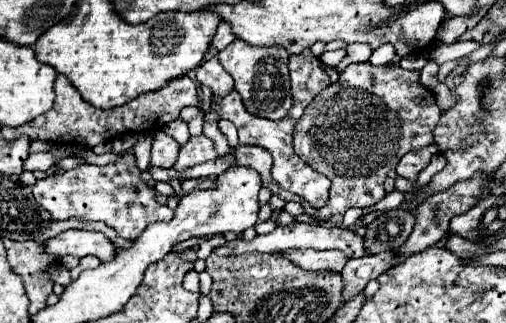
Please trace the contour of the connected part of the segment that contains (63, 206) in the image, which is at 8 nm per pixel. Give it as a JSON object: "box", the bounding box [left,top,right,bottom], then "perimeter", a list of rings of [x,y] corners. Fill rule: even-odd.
{"box":[33,152,173,240],"perimeter":[[[131,152],[107,166],[81,164],[63,174],[51,174],[43,180],[37,180],[33,186],[33,196],[45,210],[49,210],[53,220],[101,220],[125,240],[137,238],[151,222],[169,222],[173,218],[169,206],[159,204],[155,192],[141,180],[141,170],[137,168]]]}

